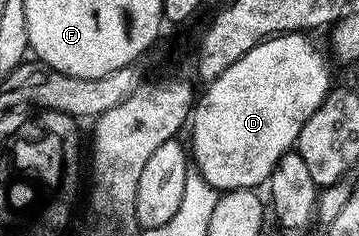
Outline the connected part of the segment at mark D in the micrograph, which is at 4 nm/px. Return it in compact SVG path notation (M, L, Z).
M303 32L276 34L273 38L266 38L264 42L257 44L257 48L245 52L241 60L229 64L229 68L225 68L221 76L206 83L207 91L198 95L189 119L189 154L194 169L195 166L199 169L196 170L198 177L204 178L215 190L224 192L262 187L271 177L273 168L277 168L277 160L292 153L305 120L309 120L309 116L313 116L313 112L321 108L325 96L333 88L332 63L326 53L323 55L319 51L318 44L311 38L314 37Z

